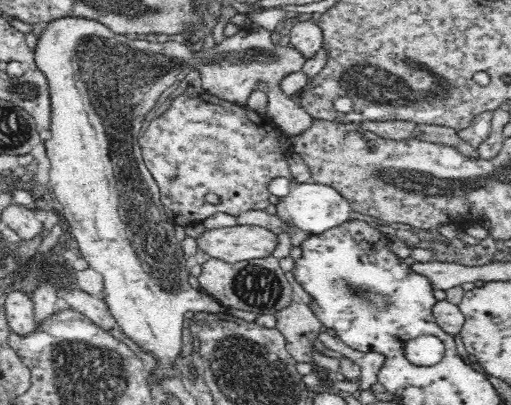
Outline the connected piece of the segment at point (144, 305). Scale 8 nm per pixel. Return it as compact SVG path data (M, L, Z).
M67 16L62 19L51 20L45 24L44 28L40 28L37 31L37 44L35 50L36 67L44 73L49 84L49 97L51 102L51 123L49 130L51 137L45 140L45 147L50 160L50 171L49 171L49 186L58 199L58 202L62 204L63 211L62 216L68 221L70 231L74 234L79 250L85 261L90 265L90 269L100 272L103 277L104 291L106 291L105 304L108 306L110 313L116 319L118 327L122 329L122 332L126 334L130 340L134 341L140 348L143 348L146 352L150 353L150 356L154 357L156 364L153 368L153 378L155 380L164 380L164 378L172 378L177 376L178 370L174 369L174 362L178 358L180 350L182 350L182 328L183 318L186 312L200 313L228 313L229 308L224 307L220 302L216 301L212 296L201 290L195 290L189 284L190 272L186 269L187 262L182 260L183 250L181 242L177 241L178 238L174 235L175 224L170 222L168 215L165 211L165 206L161 202L161 193L157 182L153 179L153 176L146 166L146 163L141 154L141 146L139 144L140 128L142 128L142 122L144 122L145 116L148 112L154 110L157 98L168 88L172 86L174 81L182 77L182 75L189 71L193 72L197 70L200 74L203 88L220 97L222 100L227 100L231 103L246 106L247 98L251 92L254 92L254 85L259 81L266 82L266 97L268 97L268 104L266 106L265 116L271 119L276 125L278 125L282 132L289 135L299 135L303 130L306 130L314 120L313 116L304 114L303 109L300 105L294 103L292 99L280 89L280 82L282 78L286 78L288 74L292 72L300 72L305 64L305 57L296 50L296 47L289 48L280 45L276 45L274 40L271 38L270 31L258 26L254 21L245 24L241 27L240 31L233 36L227 37L222 42L214 45L211 52L203 52L199 47L189 47L183 43L176 41L150 42L148 40L134 39L130 40L128 36L122 34L114 34L105 24L100 21L90 20L84 17L72 17Z

